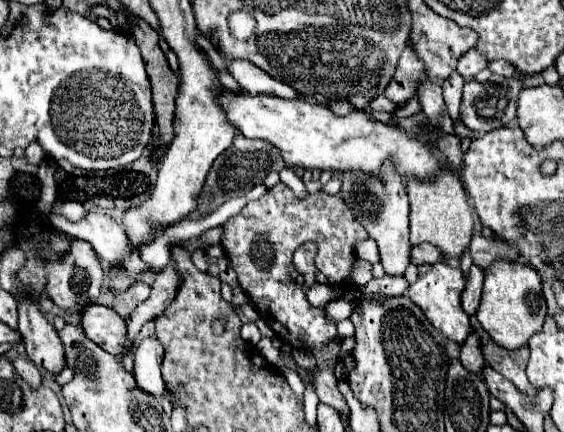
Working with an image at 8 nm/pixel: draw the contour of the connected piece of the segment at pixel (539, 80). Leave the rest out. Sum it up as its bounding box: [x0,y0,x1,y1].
[461,74,545,134]

